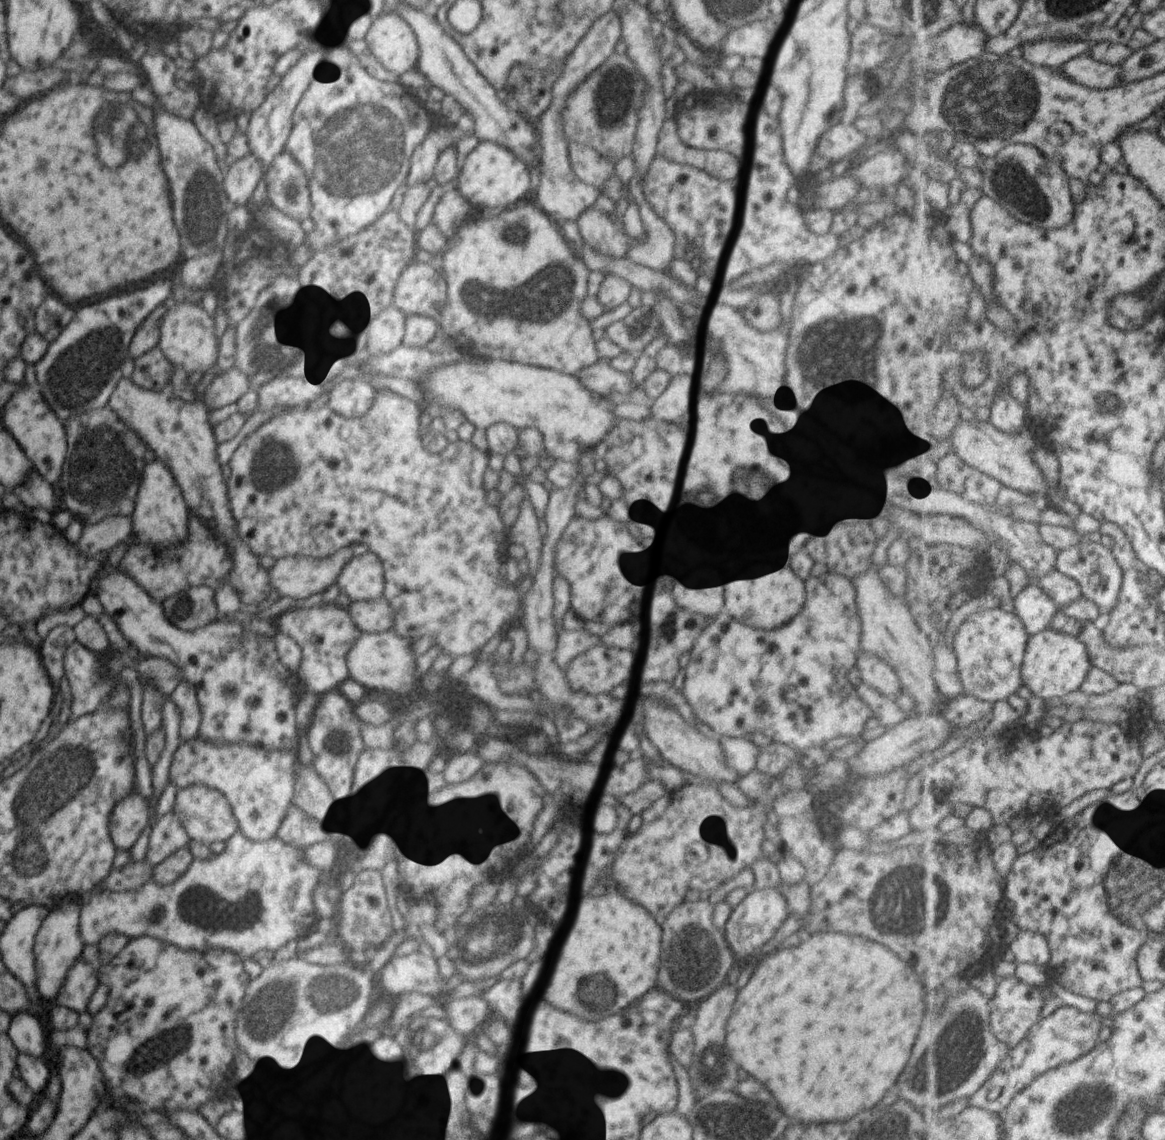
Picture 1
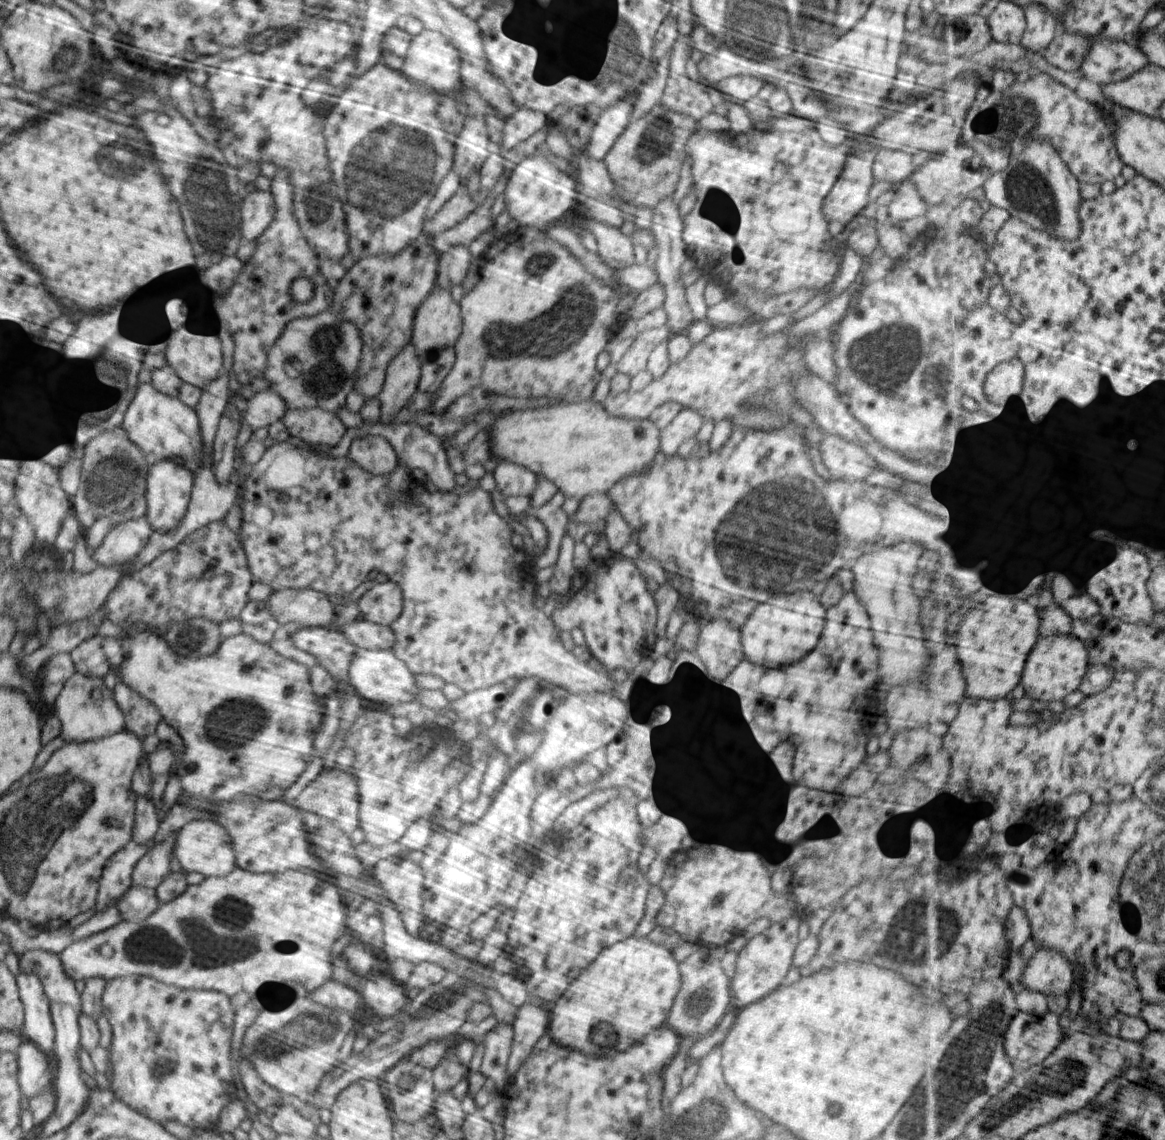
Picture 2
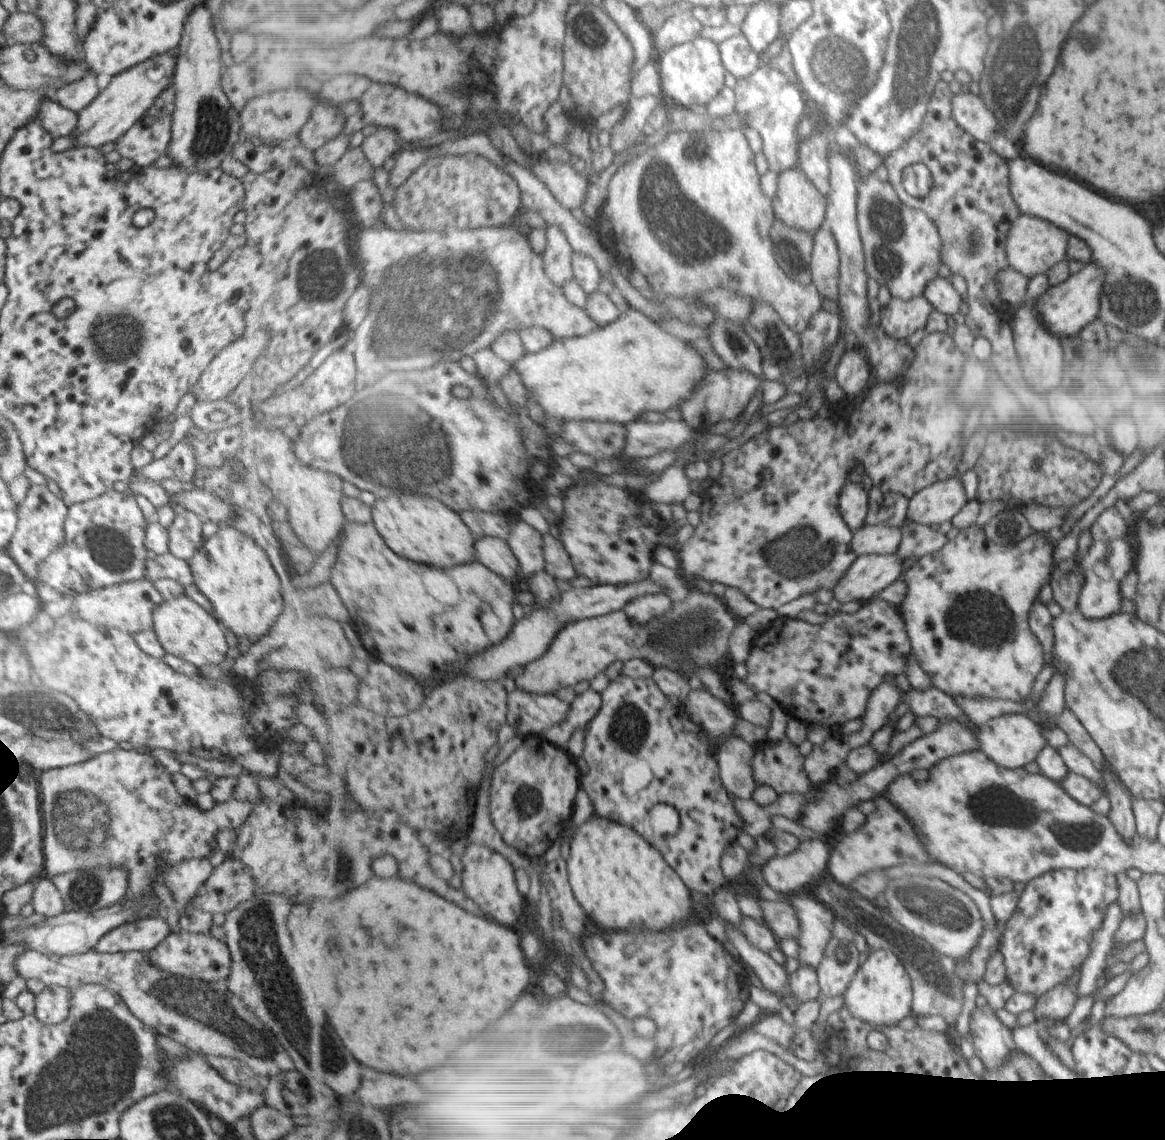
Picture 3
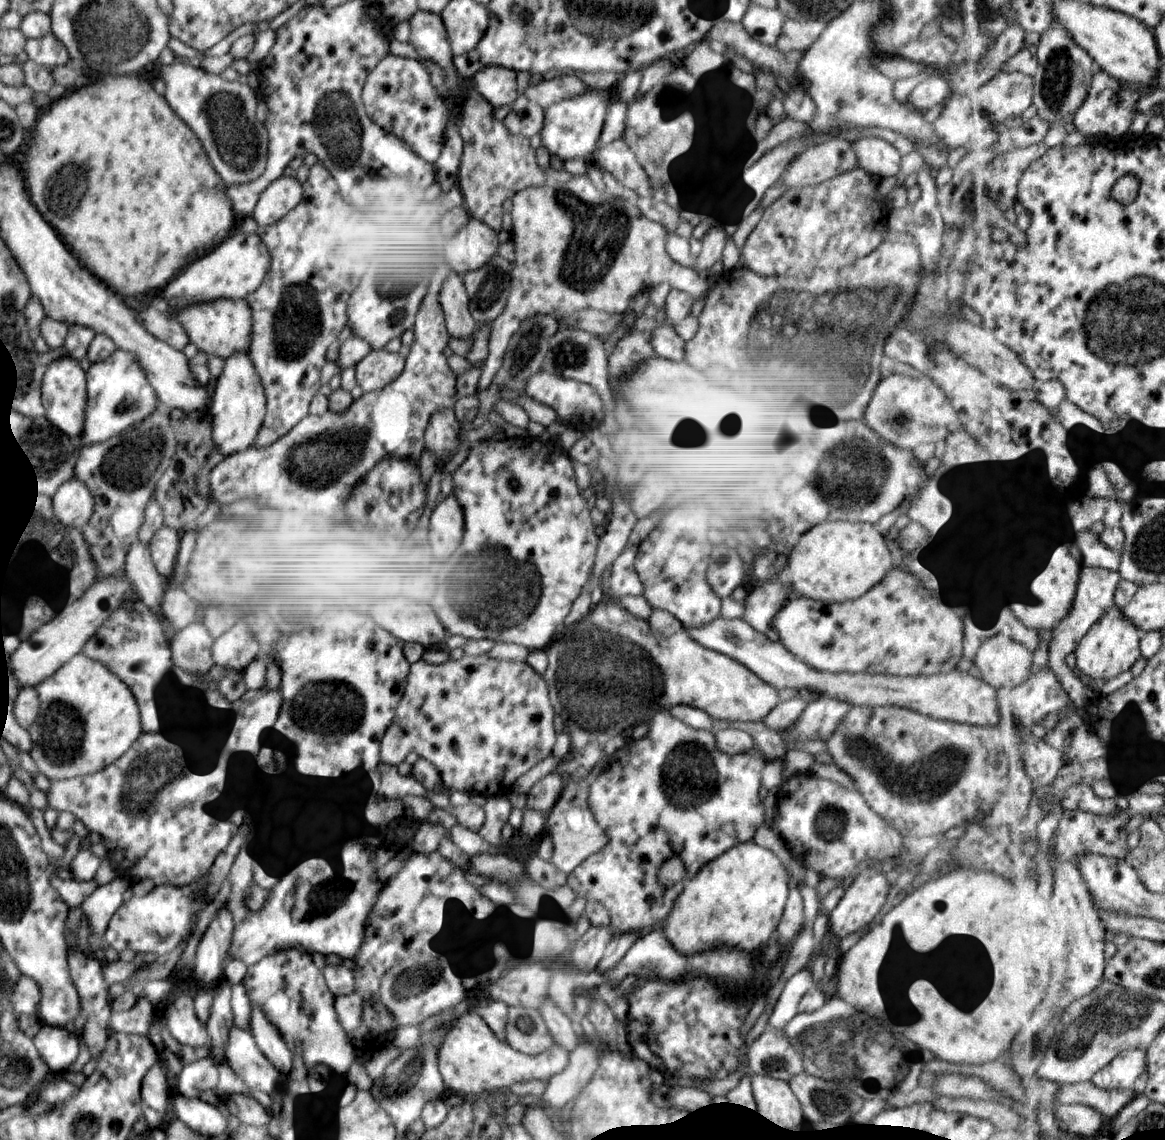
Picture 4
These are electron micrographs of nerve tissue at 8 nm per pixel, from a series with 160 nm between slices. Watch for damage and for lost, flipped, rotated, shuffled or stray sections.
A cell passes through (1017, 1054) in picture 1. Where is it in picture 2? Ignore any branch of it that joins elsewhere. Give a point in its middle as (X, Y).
(1074, 1073)

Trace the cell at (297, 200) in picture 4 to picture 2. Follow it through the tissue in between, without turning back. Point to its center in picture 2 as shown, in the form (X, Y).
(258, 208)

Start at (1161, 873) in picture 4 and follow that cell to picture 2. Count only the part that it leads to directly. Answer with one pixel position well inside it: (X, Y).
(1050, 973)

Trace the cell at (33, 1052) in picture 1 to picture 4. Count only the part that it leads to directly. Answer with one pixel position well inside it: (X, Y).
(155, 1090)

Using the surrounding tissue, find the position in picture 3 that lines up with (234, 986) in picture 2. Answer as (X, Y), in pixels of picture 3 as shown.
(1005, 868)

